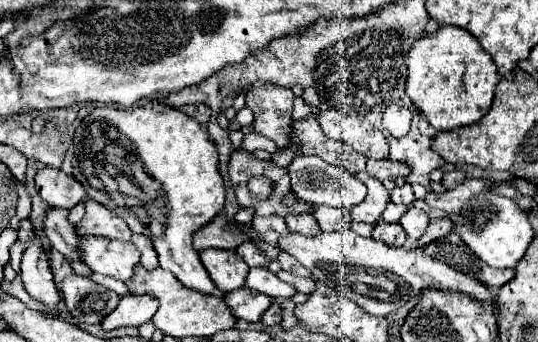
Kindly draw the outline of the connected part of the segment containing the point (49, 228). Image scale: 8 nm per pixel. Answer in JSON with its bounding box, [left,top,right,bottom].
[43,207,81,261]

